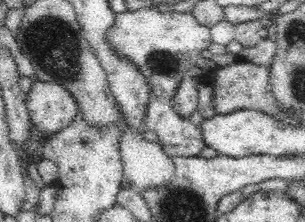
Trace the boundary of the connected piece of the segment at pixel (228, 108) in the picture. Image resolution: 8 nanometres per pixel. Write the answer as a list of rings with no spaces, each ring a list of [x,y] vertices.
[[[237,60],[232,65],[213,69],[212,75],[206,78],[208,83],[213,84],[213,106],[215,114],[228,114],[232,111],[255,110],[269,115],[284,111],[276,105],[271,86],[269,83],[269,68],[255,63]]]

